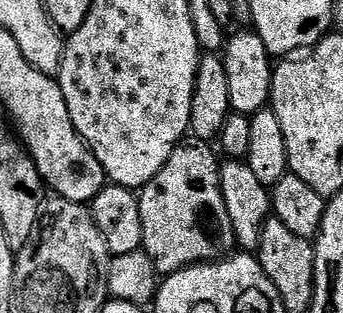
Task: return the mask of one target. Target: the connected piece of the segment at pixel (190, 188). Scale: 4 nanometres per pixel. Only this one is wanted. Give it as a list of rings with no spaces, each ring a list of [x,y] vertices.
[[[193,144],[176,146],[168,163],[164,163],[161,171],[138,193],[142,249],[162,275],[202,263],[202,247],[200,253],[198,247],[194,249],[194,241],[206,241],[202,231],[232,231],[218,178],[220,157],[210,150],[209,144]]]

